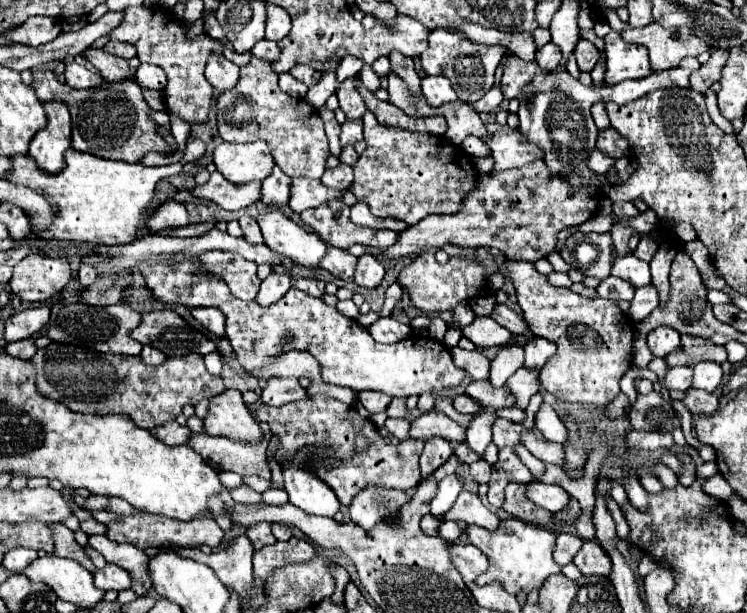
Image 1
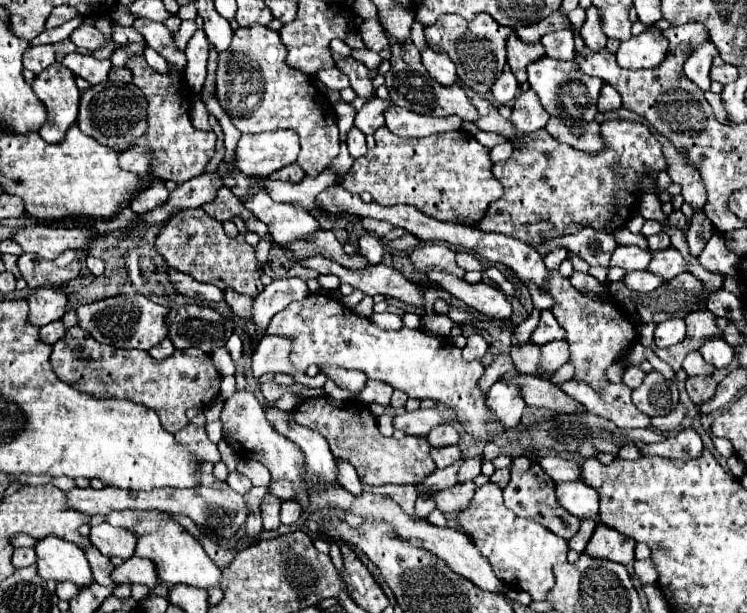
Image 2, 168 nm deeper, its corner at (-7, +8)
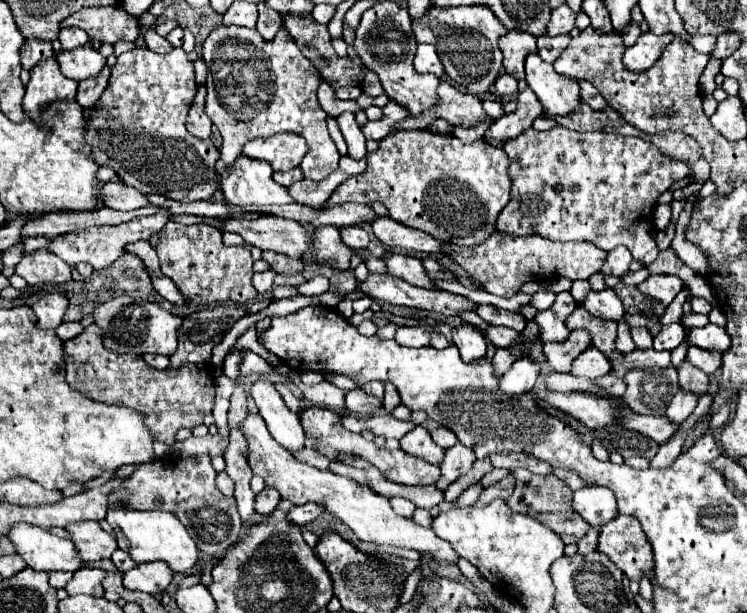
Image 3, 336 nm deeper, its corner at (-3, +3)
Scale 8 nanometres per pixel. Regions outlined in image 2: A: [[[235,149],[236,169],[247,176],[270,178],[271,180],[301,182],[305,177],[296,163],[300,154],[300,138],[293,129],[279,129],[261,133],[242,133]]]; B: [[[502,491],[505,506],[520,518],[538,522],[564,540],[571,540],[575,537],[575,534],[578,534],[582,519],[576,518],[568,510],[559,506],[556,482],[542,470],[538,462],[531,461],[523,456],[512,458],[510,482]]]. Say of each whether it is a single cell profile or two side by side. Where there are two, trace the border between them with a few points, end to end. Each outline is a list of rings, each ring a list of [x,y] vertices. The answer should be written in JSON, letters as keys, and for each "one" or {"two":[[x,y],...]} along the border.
{"A":{"two":[[295,163],[284,165],[268,177]]},"B":"one"}

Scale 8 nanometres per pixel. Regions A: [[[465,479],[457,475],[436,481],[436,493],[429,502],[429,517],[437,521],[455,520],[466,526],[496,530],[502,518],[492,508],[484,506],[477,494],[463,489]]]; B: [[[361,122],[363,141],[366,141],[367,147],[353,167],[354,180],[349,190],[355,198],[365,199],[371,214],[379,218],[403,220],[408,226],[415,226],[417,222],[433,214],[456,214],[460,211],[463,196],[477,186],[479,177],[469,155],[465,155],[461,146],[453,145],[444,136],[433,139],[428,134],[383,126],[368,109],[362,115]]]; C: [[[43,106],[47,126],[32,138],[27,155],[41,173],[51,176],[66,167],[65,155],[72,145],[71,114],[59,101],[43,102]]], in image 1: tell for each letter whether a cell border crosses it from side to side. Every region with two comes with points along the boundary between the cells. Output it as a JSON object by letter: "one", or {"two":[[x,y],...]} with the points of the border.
{"A":{"two":[[463,489],[443,516],[443,520]]},"B":"one","C":"one"}

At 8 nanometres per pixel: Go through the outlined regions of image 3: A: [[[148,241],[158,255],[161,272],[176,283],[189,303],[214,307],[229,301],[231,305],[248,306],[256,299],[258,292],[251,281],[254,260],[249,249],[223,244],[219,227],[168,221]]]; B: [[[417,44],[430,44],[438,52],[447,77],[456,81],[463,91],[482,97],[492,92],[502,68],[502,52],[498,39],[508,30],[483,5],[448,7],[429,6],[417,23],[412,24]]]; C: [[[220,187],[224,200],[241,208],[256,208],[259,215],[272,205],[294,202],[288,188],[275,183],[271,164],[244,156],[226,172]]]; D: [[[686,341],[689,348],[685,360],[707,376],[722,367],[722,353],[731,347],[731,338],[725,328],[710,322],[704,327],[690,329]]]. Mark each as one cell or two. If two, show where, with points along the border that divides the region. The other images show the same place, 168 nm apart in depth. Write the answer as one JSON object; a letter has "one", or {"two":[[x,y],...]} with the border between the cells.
{"A":"one","B":"one","C":"one","D":{"two":[[689,346],[692,344],[706,350],[718,351],[721,354]]}}

